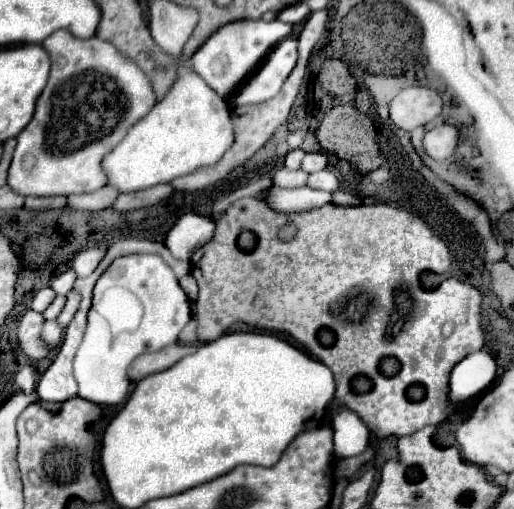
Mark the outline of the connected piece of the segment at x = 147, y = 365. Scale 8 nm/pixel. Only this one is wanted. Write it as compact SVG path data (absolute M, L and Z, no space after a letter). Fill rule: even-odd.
M172 344L172 346L166 346L164 350L156 352L156 354L142 354L134 364L132 364L132 370L138 370L134 372L134 380L142 380L144 376L150 376L150 374L156 374L156 372L162 372L170 366L174 366L178 360L182 360L184 356L188 354L194 354L196 348L190 344L190 346L182 346L182 344Z

